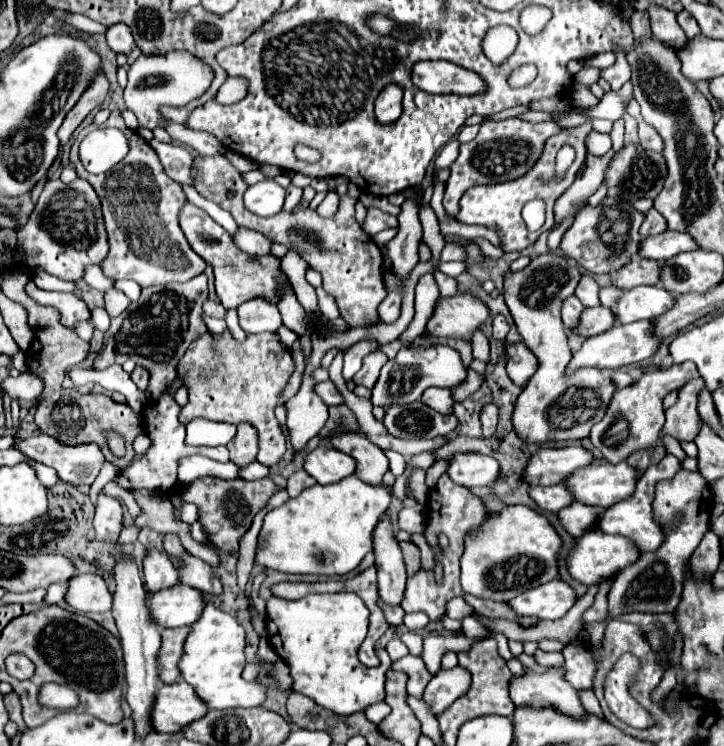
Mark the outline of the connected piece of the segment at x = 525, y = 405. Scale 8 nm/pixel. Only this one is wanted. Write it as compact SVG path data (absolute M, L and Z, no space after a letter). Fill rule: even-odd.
M553 252L541 254L533 258L525 270L509 272L505 276L505 302L519 334L523 336L523 342L539 360L539 368L521 390L511 416L517 436L529 444L587 438L591 426L605 416L609 400L615 392L611 378L597 368L583 368L573 374L565 372L571 360L571 350L567 346L567 330L561 320L561 304L575 292L579 280L579 268L571 260ZM535 288L539 290L535 292Z

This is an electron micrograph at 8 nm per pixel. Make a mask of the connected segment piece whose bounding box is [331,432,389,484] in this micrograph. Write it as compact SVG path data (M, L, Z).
M347 432L343 436L335 436L331 446L353 456L357 460L357 476L367 484L381 484L385 472L389 470L389 460L385 452L369 442L361 432Z

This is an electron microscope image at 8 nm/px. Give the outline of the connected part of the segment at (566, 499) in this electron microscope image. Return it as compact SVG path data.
M565 484L531 486L529 494L539 504L539 508L549 510L549 512L559 512L561 508L565 508L565 506L575 502L575 496L571 496L571 490L565 488Z

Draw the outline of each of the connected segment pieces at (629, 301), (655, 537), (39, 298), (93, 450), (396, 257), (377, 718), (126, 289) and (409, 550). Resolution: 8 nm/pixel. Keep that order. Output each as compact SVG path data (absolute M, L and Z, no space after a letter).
M639 286L623 292L617 306L613 308L619 324L635 320L653 320L673 308L675 296L661 286Z
M665 454L657 464L651 464L651 466L645 470L643 478L639 480L637 490L635 490L633 496L627 498L627 500L623 500L623 502L619 502L619 504L613 504L611 508L607 508L605 516L601 516L601 520L599 520L599 530L607 532L607 534L623 534L623 536L629 536L629 538L633 538L633 540L637 542L637 546L639 546L643 552L651 552L651 550L659 548L659 546L663 544L665 536L669 534L669 530L675 528L675 526L679 526L681 514L677 514L671 524L661 526L661 524L655 520L655 516L653 516L653 506L651 506L651 504L653 504L653 488L655 488L655 484L657 484L659 478L670 479L679 468L681 468L681 466L679 466L679 460L677 460L673 454Z
M33 280L27 284L27 290L29 290L29 296L35 302L39 302L43 306L57 308L59 314L61 314L59 320L61 320L63 326L73 328L73 324L77 320L89 320L87 306L75 294L69 294L69 292L45 292L45 290L37 288Z
M47 434L21 440L17 442L17 448L31 460L55 468L63 482L75 486L91 486L105 462L105 456L97 444L67 446Z
M405 200L399 214L399 230L395 238L385 244L387 258L393 266L393 272L401 280L419 262L419 254L417 254L419 240L421 240L421 222L417 216L417 206L413 200Z
M379 702L379 704L373 704L371 708L367 708L367 710L365 710L365 716L367 716L371 722L379 724L389 712L391 712L391 708L389 708L385 702Z
M117 280L117 282L113 284L113 288L121 290L123 294L127 294L131 300L137 300L137 296L141 294L141 288L137 288L135 282L131 282L131 280Z
M401 542L401 552L403 552L403 558L405 558L405 568L407 568L407 574L415 574L419 568L421 568L421 556L419 556L419 548L413 544L413 542Z

